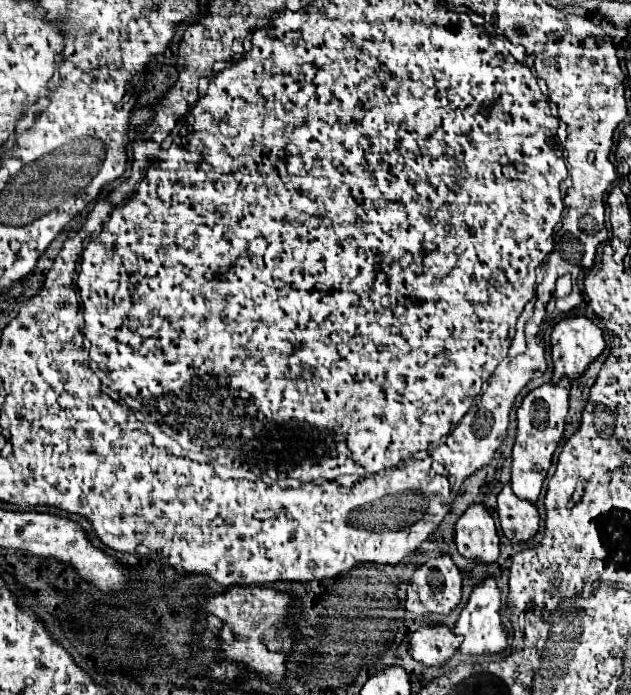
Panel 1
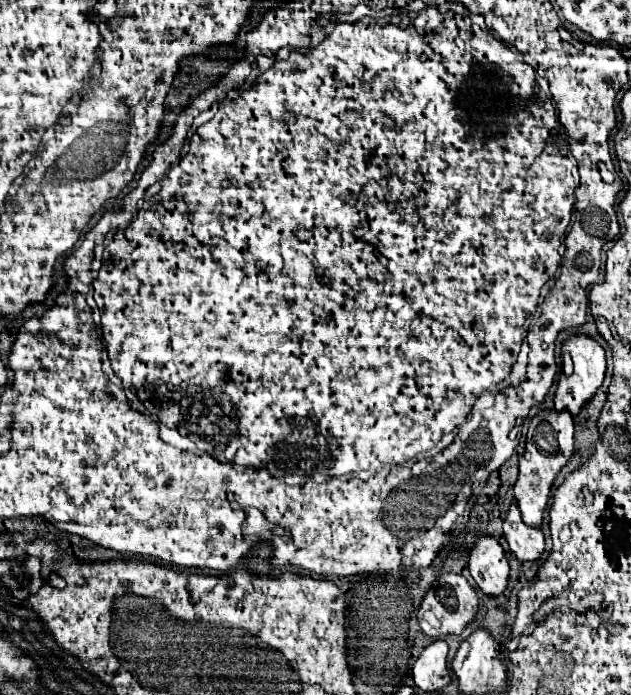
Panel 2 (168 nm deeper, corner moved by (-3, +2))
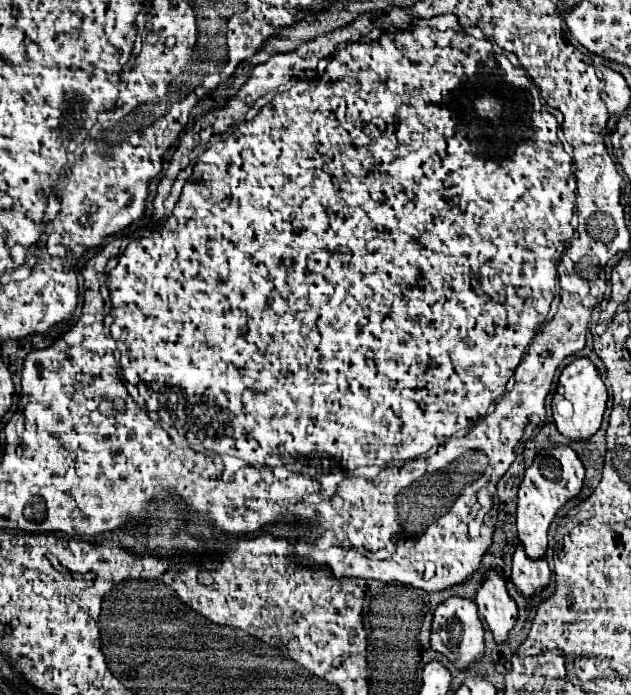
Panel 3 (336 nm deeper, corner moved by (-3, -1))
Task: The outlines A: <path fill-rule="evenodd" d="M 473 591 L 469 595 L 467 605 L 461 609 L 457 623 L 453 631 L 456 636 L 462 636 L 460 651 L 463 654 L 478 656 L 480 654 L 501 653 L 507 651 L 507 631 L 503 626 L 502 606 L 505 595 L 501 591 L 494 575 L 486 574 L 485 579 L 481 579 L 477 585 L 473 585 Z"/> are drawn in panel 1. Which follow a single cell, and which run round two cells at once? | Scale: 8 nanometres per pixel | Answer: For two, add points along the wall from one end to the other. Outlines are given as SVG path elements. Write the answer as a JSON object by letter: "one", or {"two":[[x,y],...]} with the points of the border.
{"A":"one"}

